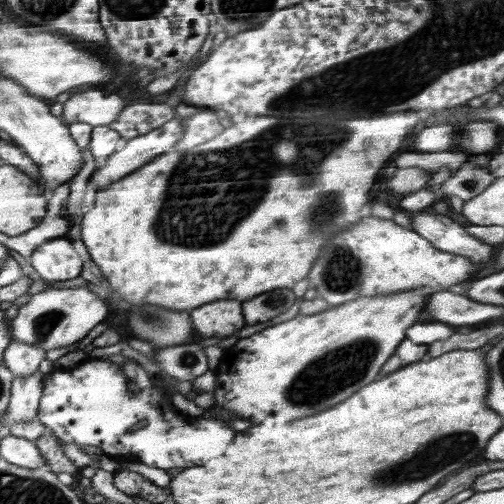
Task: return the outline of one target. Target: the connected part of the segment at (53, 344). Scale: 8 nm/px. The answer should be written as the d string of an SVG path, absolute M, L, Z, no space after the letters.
M88 287L53 288L33 294L26 304L18 309L18 314L10 320L13 340L33 344L48 353L62 346L70 346L82 340L94 326L106 318L106 304L92 294Z

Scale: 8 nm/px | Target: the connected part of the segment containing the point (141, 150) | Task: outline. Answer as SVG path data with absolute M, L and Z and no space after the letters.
M174 117L148 134L128 140L124 148L107 156L106 164L102 168L92 171L90 184L94 184L98 189L104 189L118 182L154 157L176 146L176 142L182 136L184 136L183 121Z

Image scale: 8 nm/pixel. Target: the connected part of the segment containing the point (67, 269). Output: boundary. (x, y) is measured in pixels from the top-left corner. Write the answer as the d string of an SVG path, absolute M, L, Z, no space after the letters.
M62 237L41 244L32 253L29 263L39 278L47 282L78 278L82 272L82 258L72 250L72 244Z

